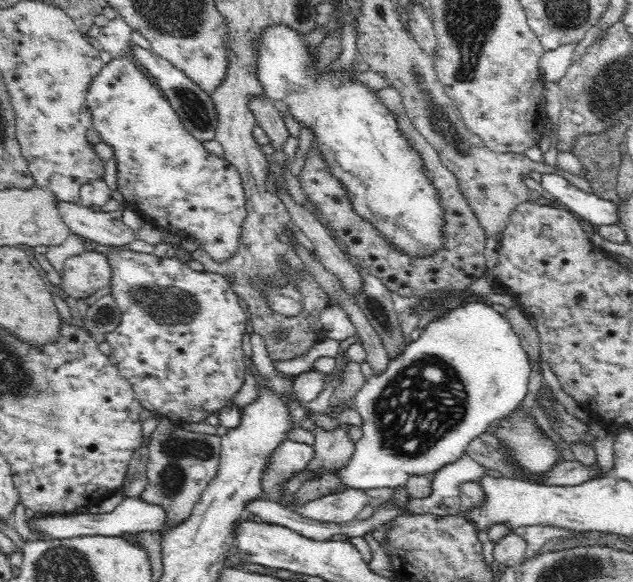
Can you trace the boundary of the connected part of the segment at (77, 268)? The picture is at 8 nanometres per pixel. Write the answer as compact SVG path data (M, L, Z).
M85 252L83 256L69 258L61 286L70 297L86 299L92 294L110 290L113 269L111 261L97 252Z

